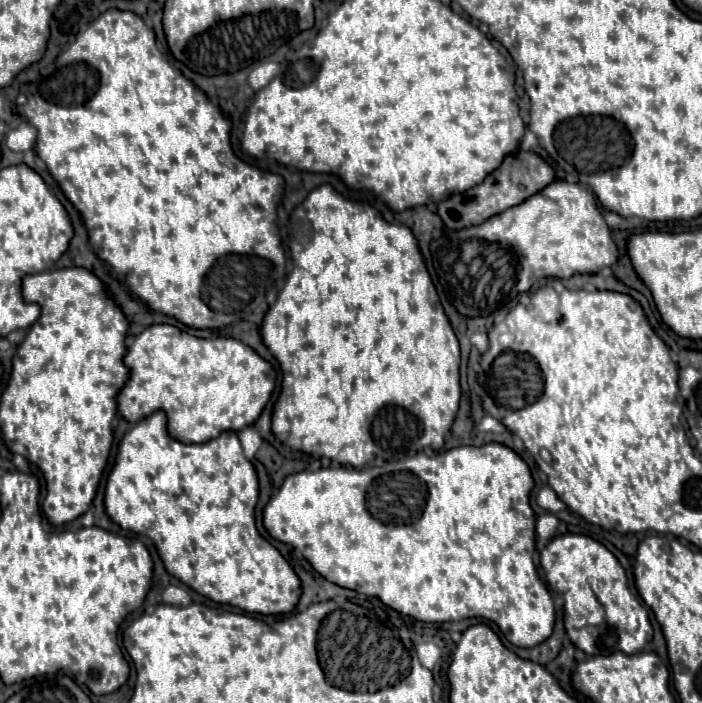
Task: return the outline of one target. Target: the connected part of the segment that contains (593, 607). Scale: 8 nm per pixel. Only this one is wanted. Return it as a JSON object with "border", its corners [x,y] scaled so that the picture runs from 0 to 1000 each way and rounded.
{"border":[[[826,760],[792,762],[769,785],[769,808],[786,842],[801,848],[806,902],[829,927],[840,933],[869,933],[875,927],[906,930],[929,908],[920,865],[897,839],[883,799],[855,771]]]}

